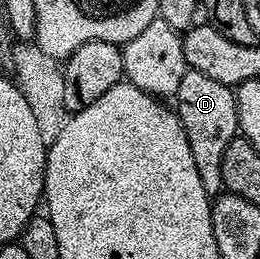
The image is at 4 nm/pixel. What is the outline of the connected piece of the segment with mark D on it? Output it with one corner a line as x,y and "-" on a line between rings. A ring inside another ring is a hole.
188,70
185,78
181,78
181,86
173,100
176,102
173,104
174,111
178,112
185,130
185,138
189,138
189,150
193,154
197,174
201,174
201,186
205,186
208,196
218,197
224,191
221,158
225,154
225,146
229,146
229,142
240,135
232,85
217,82
217,78
209,78
209,74

